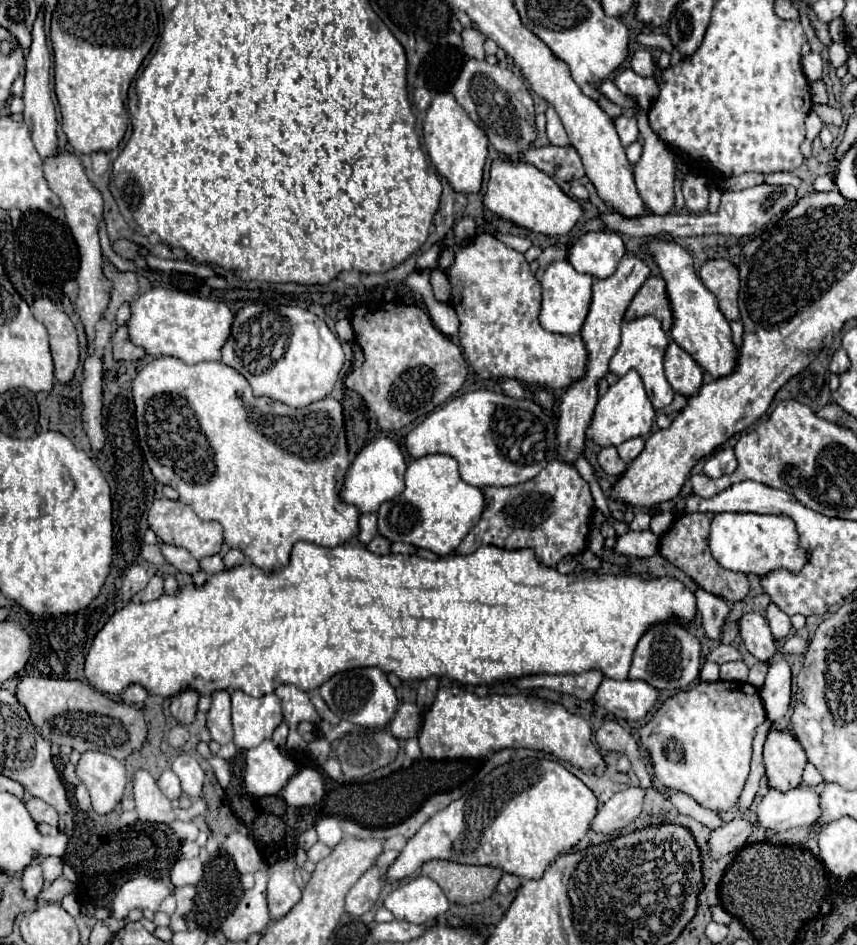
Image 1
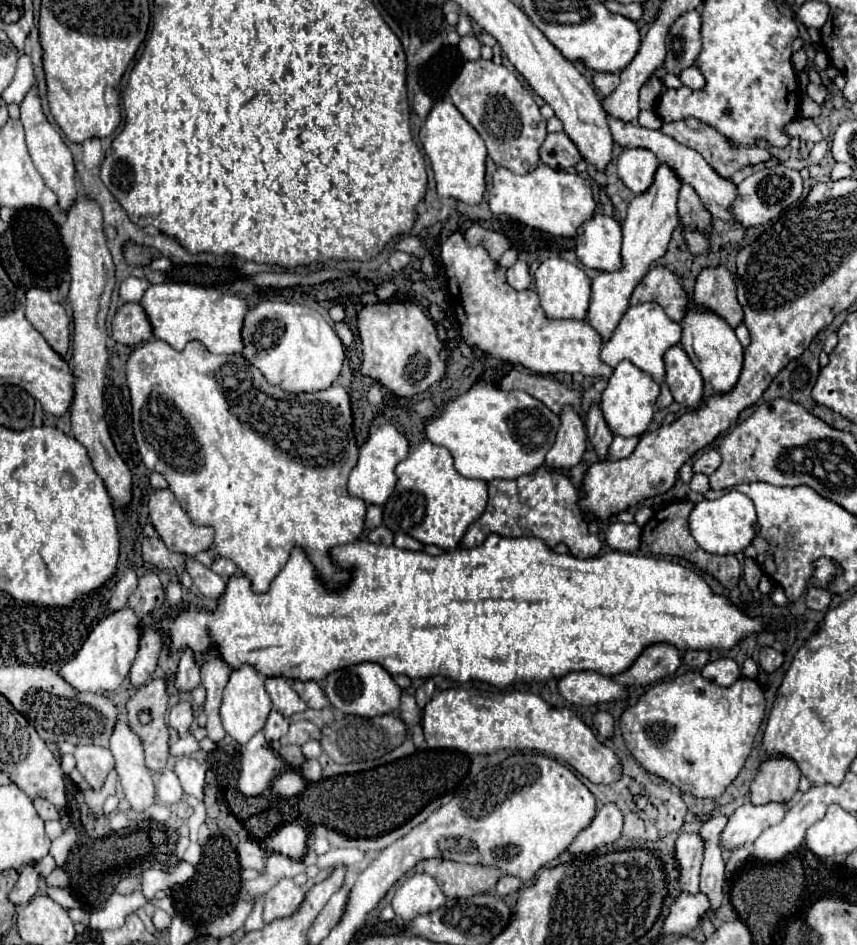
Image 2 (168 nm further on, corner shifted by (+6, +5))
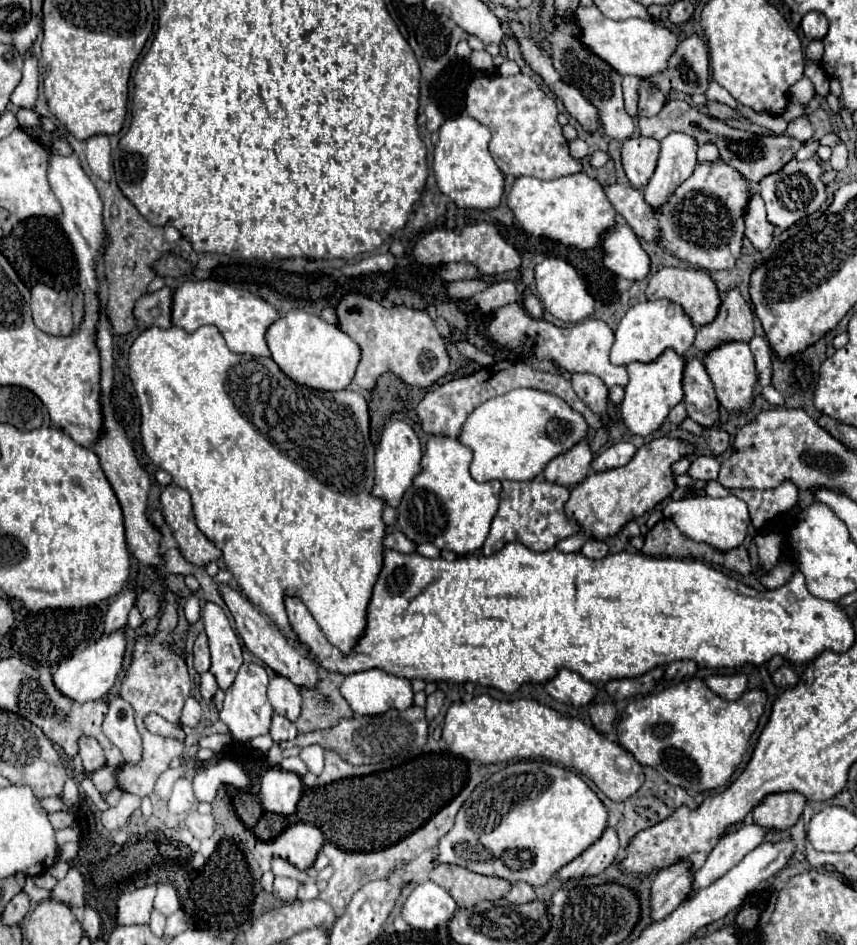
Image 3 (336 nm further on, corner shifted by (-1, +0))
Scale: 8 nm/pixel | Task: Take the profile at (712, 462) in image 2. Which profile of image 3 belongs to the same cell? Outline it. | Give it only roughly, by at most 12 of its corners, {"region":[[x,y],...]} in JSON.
{"region":[[712,455],[692,461],[688,475],[716,479],[720,461]]}

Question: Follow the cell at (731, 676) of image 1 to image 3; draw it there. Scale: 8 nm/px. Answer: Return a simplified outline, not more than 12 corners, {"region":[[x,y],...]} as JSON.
{"region":[[744,673],[710,675],[706,685],[722,699],[734,701],[746,691]]}

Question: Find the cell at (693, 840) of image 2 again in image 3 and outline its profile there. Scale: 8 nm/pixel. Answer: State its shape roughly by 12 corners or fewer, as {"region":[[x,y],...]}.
{"region":[[688,861],[660,869],[652,881],[652,919],[660,921],[688,897]]}

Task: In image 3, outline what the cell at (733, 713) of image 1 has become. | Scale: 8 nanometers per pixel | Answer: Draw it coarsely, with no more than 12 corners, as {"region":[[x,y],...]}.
{"region":[[690,677],[616,729],[640,765],[702,793],[730,781],[768,697]]}

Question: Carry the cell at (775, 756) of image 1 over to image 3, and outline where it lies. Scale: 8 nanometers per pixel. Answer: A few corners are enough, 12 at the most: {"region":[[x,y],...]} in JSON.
{"region":[[798,791],[770,793],[752,811],[766,829],[788,829],[804,811]]}

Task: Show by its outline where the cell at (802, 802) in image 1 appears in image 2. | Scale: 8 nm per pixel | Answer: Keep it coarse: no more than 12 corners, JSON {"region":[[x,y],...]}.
{"region":[[743,804],[721,832],[727,850],[779,824],[785,804]]}

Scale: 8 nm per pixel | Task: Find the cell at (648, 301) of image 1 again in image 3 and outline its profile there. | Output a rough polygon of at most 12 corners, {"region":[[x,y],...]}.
{"region":[[700,269],[654,273],[648,301],[680,305],[696,327],[710,323],[720,303]]}

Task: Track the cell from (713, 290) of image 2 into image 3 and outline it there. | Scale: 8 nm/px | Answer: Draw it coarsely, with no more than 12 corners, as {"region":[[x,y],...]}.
{"region":[[730,289],[712,323],[698,327],[702,353],[724,341],[750,341],[754,315]]}

